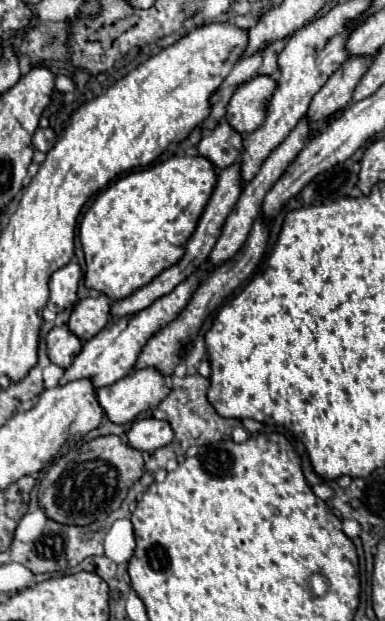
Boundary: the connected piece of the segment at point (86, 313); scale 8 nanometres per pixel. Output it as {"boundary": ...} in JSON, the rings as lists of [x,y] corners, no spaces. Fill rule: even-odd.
{"boundary":[[[99,294],[77,302],[67,326],[77,338],[87,342],[95,334],[99,334],[109,322],[111,322],[111,300],[109,296]]]}

